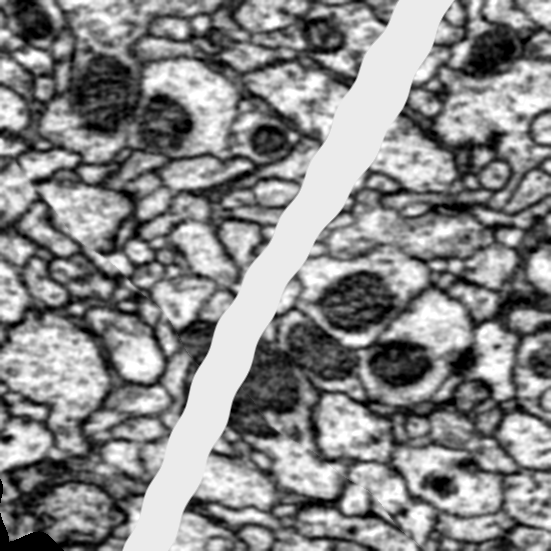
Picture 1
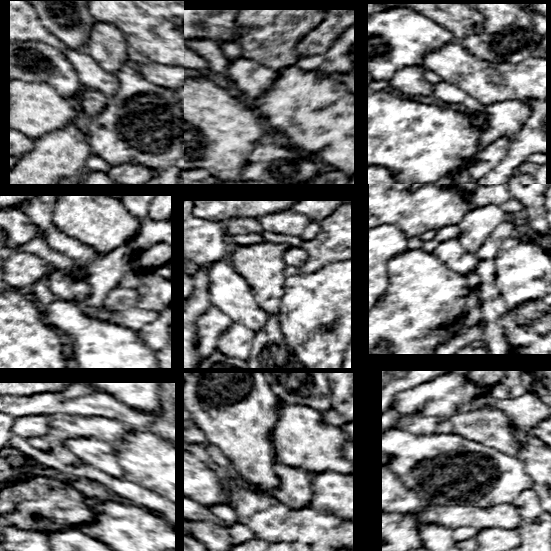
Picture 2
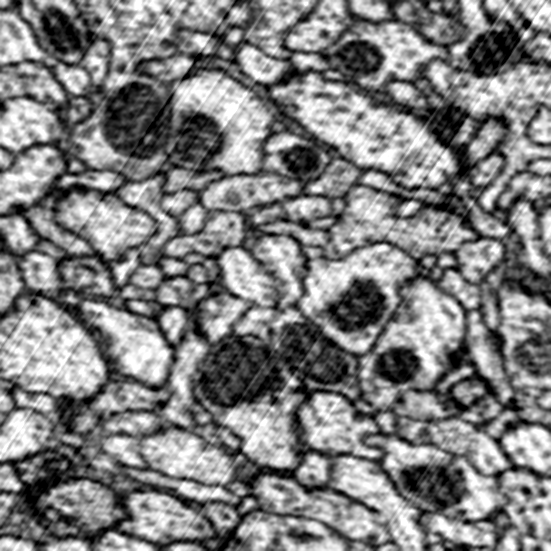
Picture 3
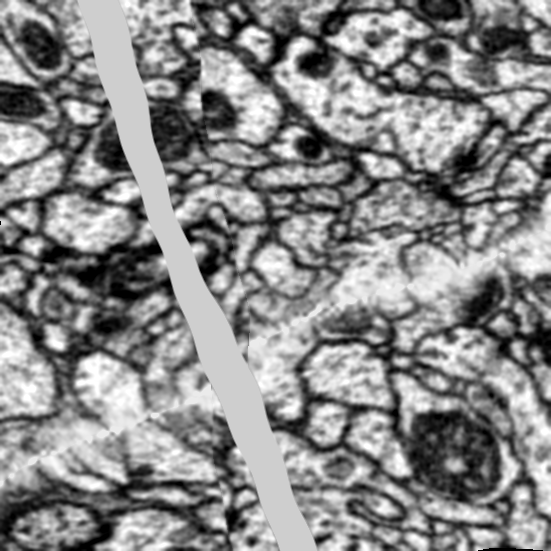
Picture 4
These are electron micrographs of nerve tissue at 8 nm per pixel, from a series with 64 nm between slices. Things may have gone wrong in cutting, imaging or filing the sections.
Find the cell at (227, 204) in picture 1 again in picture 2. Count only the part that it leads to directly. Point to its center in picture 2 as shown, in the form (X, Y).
(239, 225)

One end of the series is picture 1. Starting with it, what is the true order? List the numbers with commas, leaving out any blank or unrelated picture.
1, 3, 2, 4

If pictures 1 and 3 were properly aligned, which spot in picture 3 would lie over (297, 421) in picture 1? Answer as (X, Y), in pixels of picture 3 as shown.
(289, 422)

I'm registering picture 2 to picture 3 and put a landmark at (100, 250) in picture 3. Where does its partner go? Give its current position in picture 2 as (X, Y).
(88, 255)

